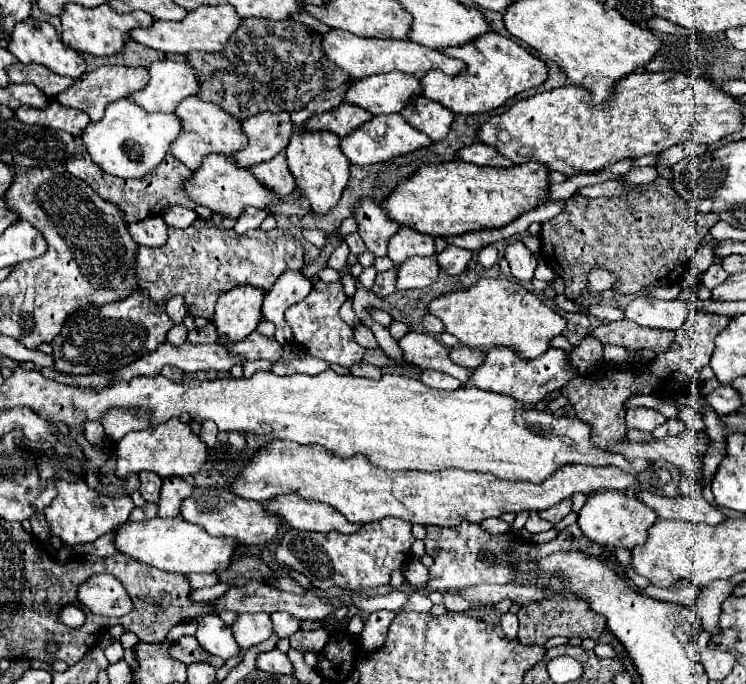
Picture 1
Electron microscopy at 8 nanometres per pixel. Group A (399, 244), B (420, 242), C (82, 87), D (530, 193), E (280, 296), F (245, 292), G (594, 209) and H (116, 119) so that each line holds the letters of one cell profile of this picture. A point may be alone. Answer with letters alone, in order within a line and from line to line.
A B
C
D
E
F
G
H

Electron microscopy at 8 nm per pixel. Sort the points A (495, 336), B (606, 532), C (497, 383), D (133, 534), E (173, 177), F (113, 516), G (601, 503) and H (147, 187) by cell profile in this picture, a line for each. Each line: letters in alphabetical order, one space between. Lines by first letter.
A
B G
C
D
E H
F

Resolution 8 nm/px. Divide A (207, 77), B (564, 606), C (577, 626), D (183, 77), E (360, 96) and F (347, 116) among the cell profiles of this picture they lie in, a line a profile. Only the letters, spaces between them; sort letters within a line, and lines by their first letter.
A
B C
D
E
F

